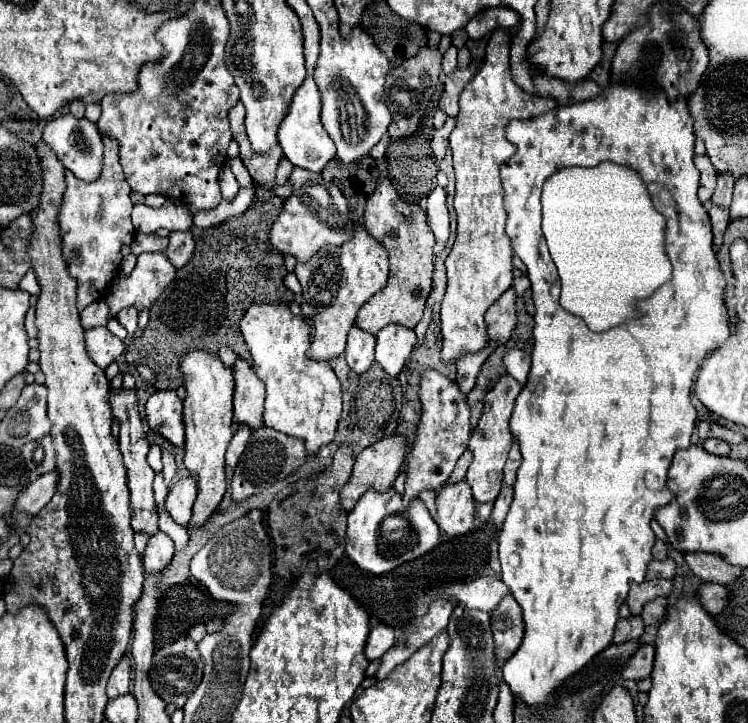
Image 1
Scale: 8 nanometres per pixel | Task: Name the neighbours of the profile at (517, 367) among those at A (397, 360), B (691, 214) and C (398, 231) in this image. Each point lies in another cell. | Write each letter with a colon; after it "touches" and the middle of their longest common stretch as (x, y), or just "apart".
A: apart
B: touches (529, 369)
C: apart

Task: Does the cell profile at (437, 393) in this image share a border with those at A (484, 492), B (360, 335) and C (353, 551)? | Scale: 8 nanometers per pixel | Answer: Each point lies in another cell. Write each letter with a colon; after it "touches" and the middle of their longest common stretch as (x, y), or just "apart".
A: touches (468, 440)
B: apart
C: touches (410, 500)

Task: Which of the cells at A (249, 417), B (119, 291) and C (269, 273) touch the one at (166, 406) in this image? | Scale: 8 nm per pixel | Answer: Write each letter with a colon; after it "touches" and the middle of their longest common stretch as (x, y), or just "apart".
A: apart
B: apart
C: touches (167, 389)

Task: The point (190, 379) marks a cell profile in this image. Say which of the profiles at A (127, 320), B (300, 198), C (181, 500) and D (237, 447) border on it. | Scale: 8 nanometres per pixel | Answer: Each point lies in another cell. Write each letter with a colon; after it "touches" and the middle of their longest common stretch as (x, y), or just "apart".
A: apart
B: apart
C: touches (196, 496)
D: touches (226, 450)

